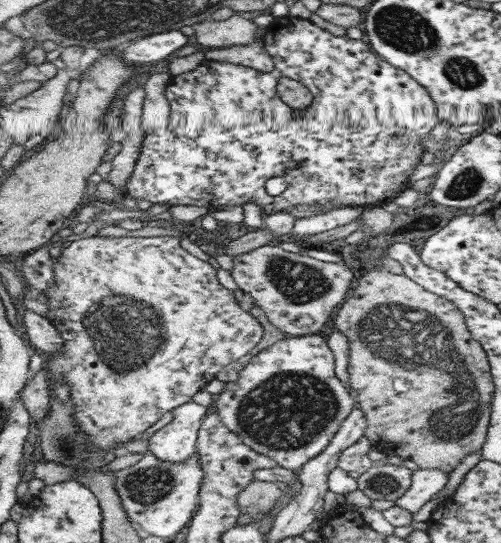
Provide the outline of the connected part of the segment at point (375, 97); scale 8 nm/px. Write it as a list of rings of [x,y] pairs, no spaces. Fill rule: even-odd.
[[[293,16],[277,17],[272,20],[272,25],[267,32],[267,51],[274,58],[275,68],[271,72],[261,72],[259,69],[235,64],[230,61],[217,61],[205,59],[196,69],[181,73],[172,78],[166,90],[166,97],[170,100],[172,113],[169,128],[155,128],[155,130],[143,130],[145,138],[141,142],[141,156],[137,167],[131,175],[125,188],[126,198],[133,201],[145,200],[151,204],[165,204],[168,206],[196,206],[204,207],[209,211],[228,209],[230,206],[242,206],[253,203],[259,206],[263,215],[279,211],[291,211],[296,219],[317,216],[331,209],[345,207],[381,207],[385,202],[393,202],[393,199],[409,184],[409,177],[415,168],[419,168],[423,162],[423,140],[431,136],[429,132],[441,123],[438,117],[438,104],[434,101],[431,93],[418,81],[401,68],[387,62],[382,56],[374,51],[372,45],[361,42],[360,39],[344,35],[333,36],[331,32],[323,30],[310,22],[308,19],[295,18]],[[282,78],[292,78],[302,82],[314,94],[314,102],[304,109],[296,109],[281,100],[278,93],[278,84]],[[291,162],[299,162],[297,169],[289,169]],[[283,176],[288,182],[286,190],[279,196],[271,196],[265,190],[265,182]]]

